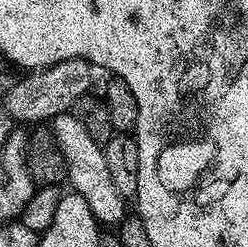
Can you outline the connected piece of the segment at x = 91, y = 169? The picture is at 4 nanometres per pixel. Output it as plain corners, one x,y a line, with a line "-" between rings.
69,112
54,117
52,127
54,127
52,129
53,138
66,163
66,180
70,184
69,187
76,194
80,194
80,198
84,198
84,202
88,202
99,225
121,225
128,215
128,209
126,209
128,200
127,197
118,193
116,186
112,186
112,178
108,175
108,166
104,163
102,145
94,141
84,131
84,126
80,126
80,122
76,122
76,118

